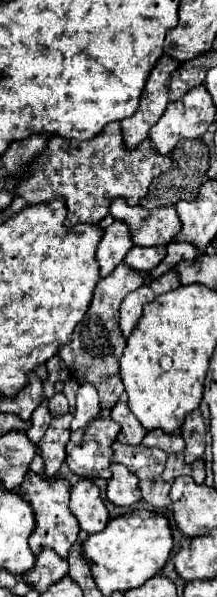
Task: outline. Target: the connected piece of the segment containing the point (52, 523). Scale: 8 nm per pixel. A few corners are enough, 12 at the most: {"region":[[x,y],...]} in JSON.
{"region":[[28,471],[20,495],[34,505],[30,549],[60,557],[78,541],[70,483]]}

